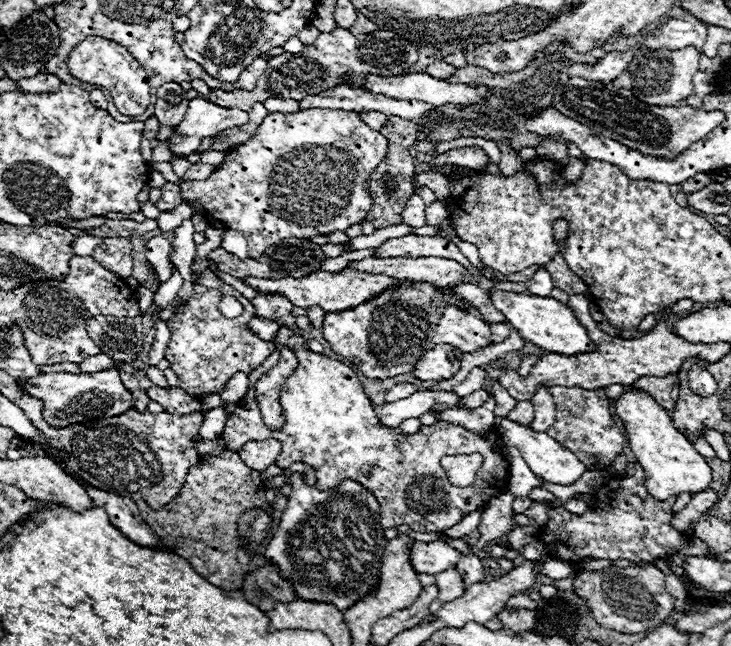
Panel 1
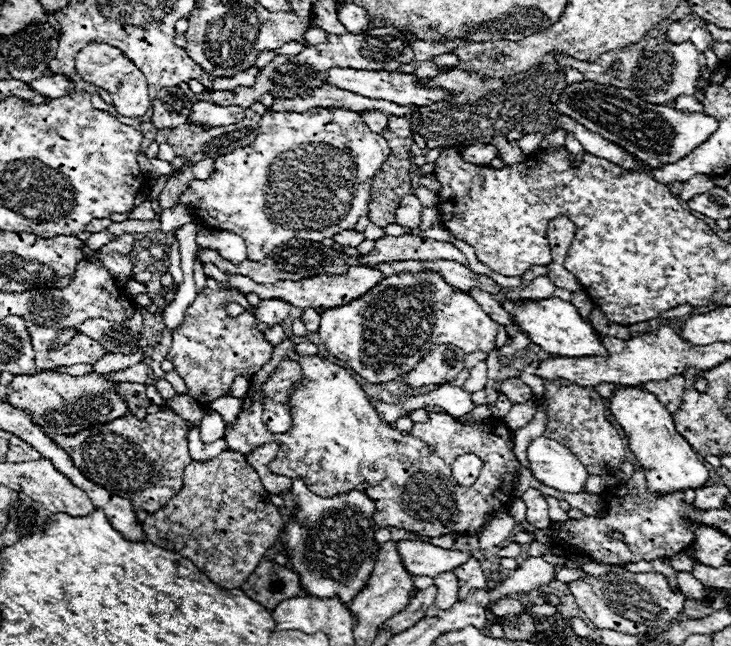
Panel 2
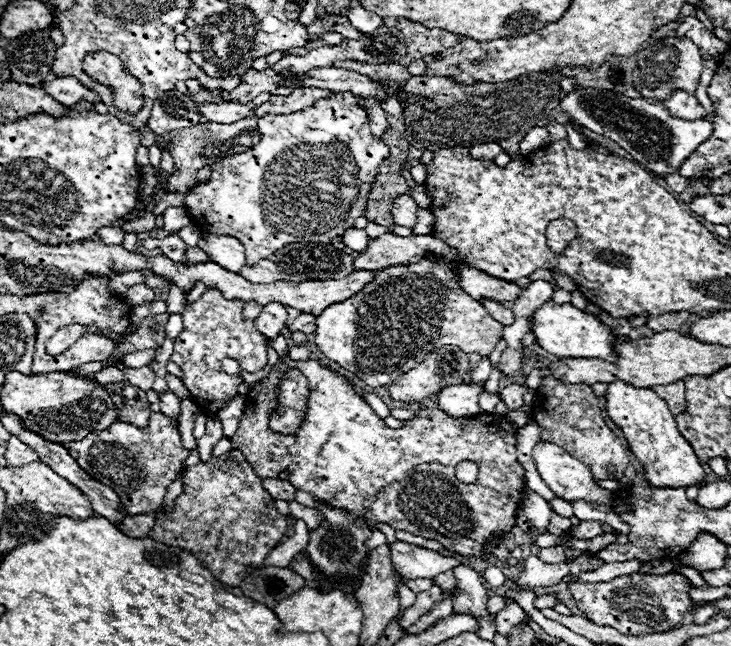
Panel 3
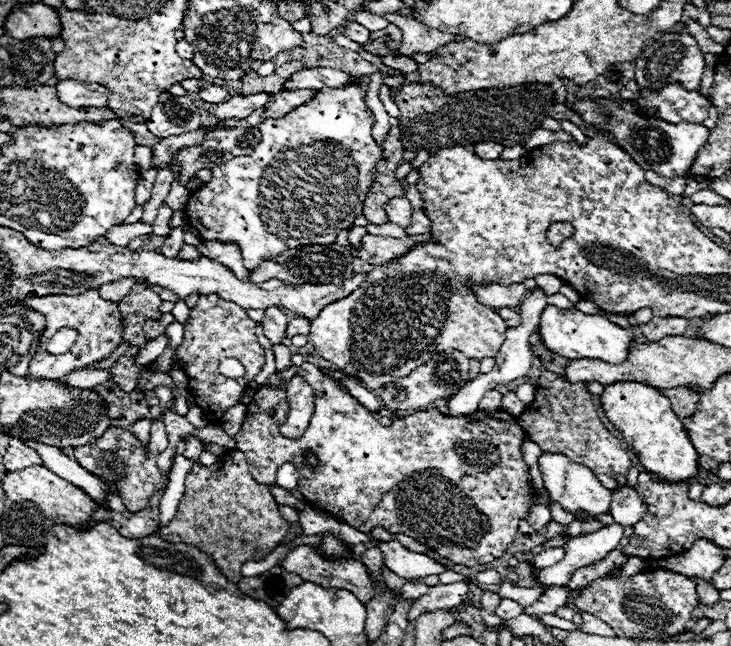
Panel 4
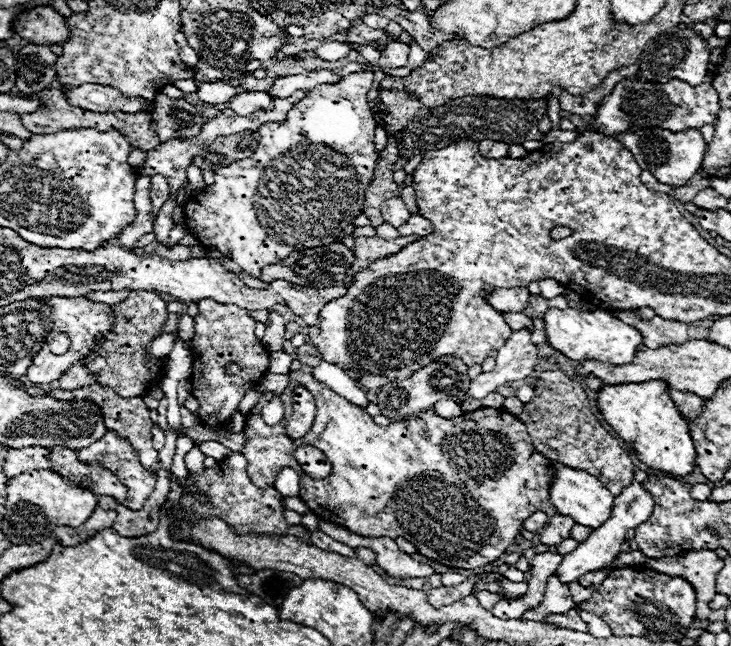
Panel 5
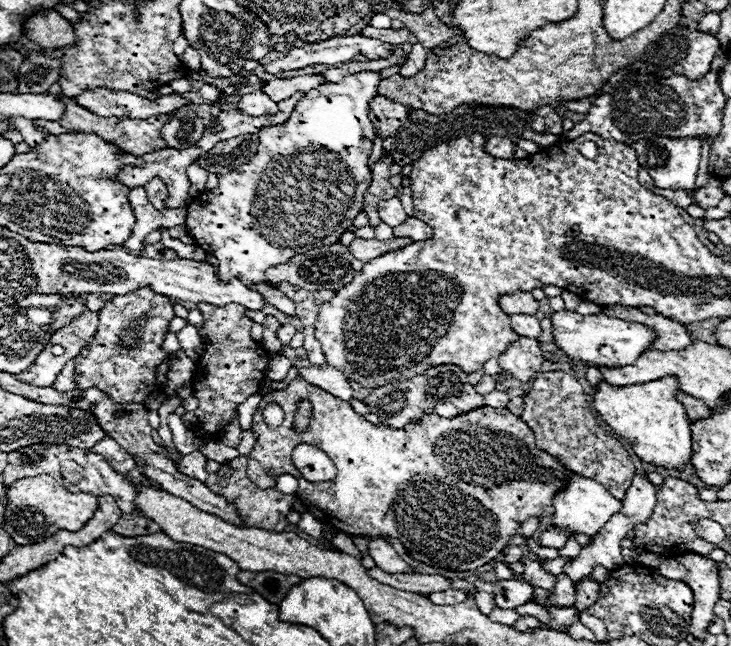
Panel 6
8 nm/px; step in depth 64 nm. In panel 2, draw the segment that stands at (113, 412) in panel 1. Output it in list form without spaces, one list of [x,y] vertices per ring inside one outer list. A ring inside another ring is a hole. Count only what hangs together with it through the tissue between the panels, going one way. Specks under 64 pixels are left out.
[[[40,372],[34,376],[14,376],[8,386],[8,398],[12,406],[24,410],[30,420],[42,428],[44,434],[74,434],[88,426],[106,424],[128,412],[126,400],[116,392],[116,382],[108,382],[104,374],[70,376],[60,372]]]

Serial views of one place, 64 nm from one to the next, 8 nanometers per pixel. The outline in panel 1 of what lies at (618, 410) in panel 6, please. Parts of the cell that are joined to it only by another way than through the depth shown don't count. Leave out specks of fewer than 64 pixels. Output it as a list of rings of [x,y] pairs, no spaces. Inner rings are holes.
[[[628,390],[614,400],[616,414],[622,418],[628,434],[628,444],[636,454],[636,460],[646,472],[646,490],[658,500],[668,500],[670,496],[680,496],[682,492],[698,494],[706,490],[712,482],[712,468],[706,458],[686,440],[686,436],[676,430],[670,414],[656,404],[646,392]]]

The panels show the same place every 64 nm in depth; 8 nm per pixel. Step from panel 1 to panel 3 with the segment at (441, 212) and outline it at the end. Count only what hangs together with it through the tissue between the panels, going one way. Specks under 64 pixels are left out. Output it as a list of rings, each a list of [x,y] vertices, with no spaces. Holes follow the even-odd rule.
[[[420,208],[418,210],[418,220],[416,226],[412,228],[412,234],[430,234],[434,228],[434,216],[430,208]]]

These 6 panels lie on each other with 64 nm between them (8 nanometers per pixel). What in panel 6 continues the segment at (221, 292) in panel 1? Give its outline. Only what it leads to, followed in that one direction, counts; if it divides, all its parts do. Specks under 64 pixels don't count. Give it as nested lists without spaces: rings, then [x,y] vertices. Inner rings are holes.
[[[202,302],[198,308],[204,318],[204,326],[198,330],[204,352],[198,358],[192,376],[192,394],[200,402],[198,410],[194,412],[198,416],[196,428],[204,432],[222,432],[222,428],[230,424],[236,406],[242,404],[250,394],[258,392],[270,356],[262,350],[260,342],[250,336],[252,320],[246,316],[244,306],[212,306]]]

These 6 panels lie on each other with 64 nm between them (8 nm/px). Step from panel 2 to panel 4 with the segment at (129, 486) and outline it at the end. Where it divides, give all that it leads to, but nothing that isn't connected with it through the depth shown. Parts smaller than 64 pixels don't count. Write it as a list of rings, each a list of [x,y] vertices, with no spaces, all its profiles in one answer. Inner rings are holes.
[[[162,420],[152,422],[150,428],[150,440],[148,440],[148,454],[142,448],[142,442],[128,430],[110,426],[100,438],[94,438],[92,442],[74,448],[72,458],[76,458],[76,462],[86,468],[90,474],[98,476],[102,482],[106,484],[114,484],[118,488],[118,496],[122,498],[124,506],[128,512],[140,512],[144,508],[148,508],[150,498],[158,492],[164,490],[168,484],[168,476],[162,474],[162,470],[158,468],[156,460],[158,454],[162,454],[168,446],[168,434],[166,434],[166,424]]]

